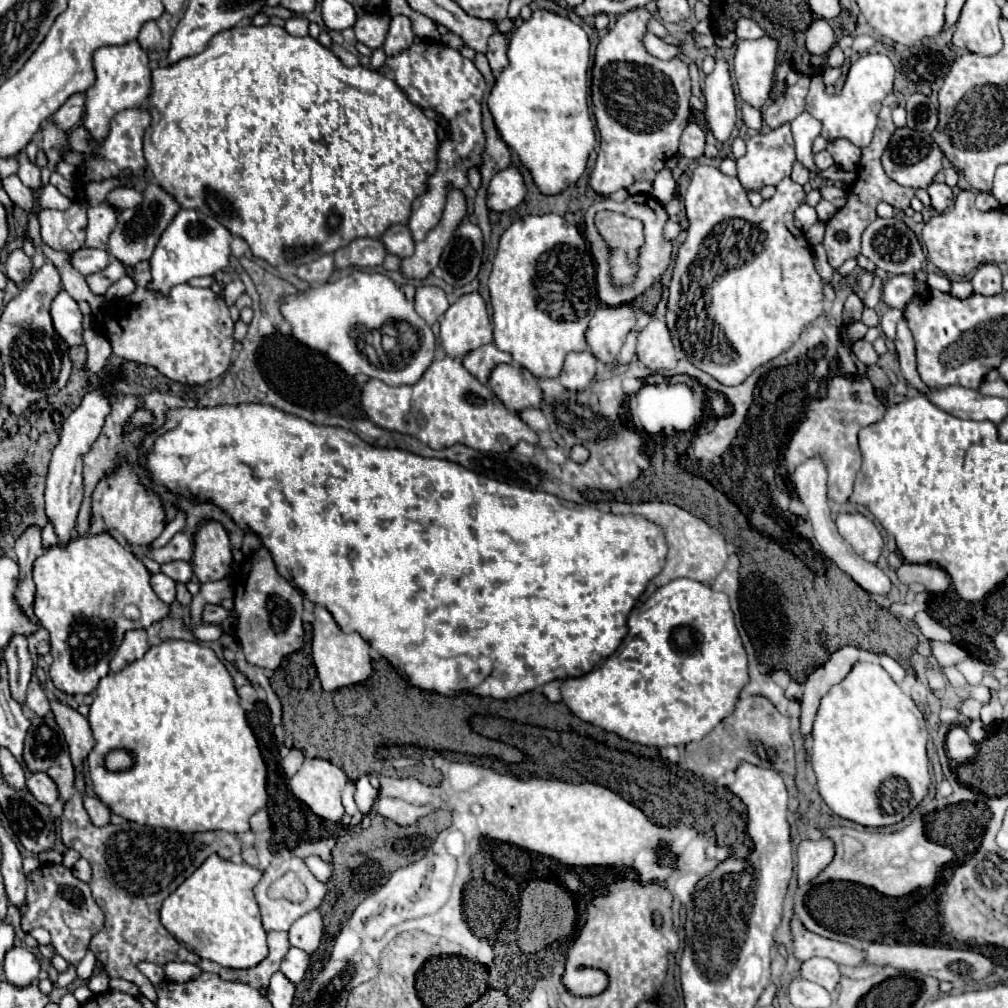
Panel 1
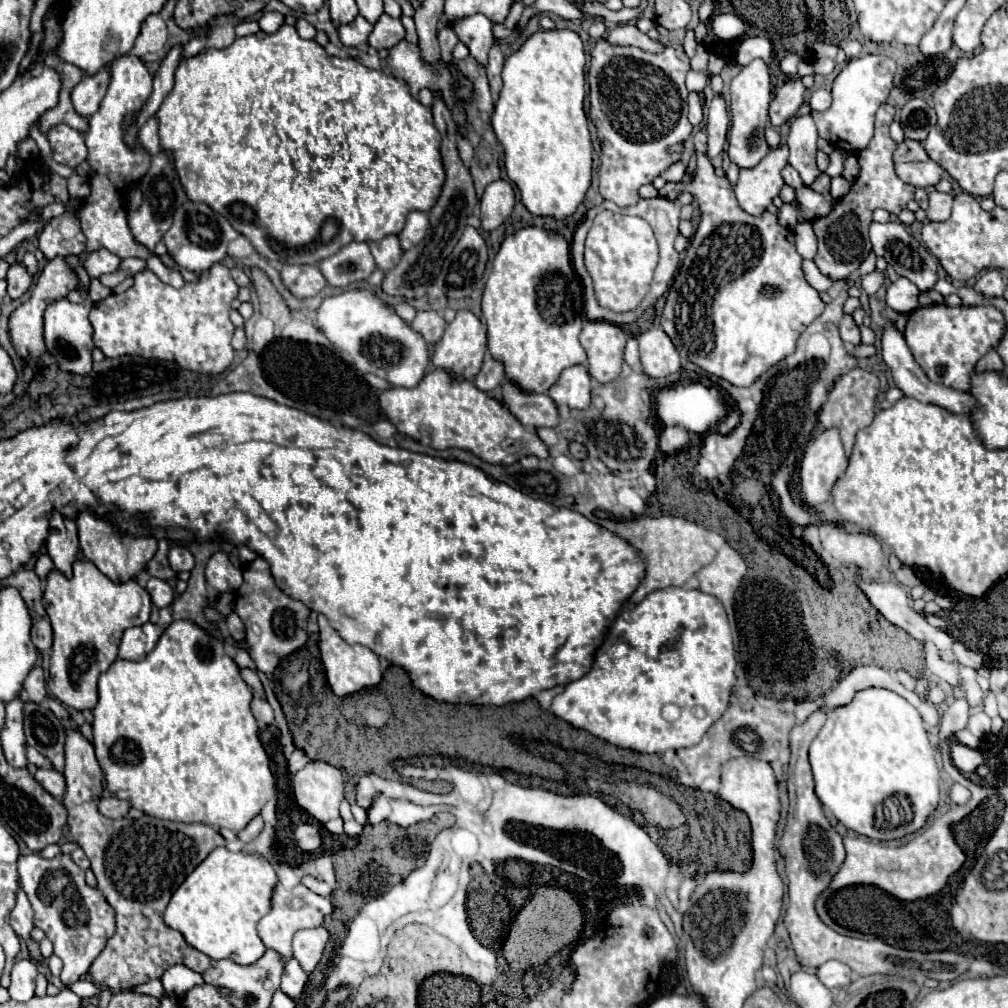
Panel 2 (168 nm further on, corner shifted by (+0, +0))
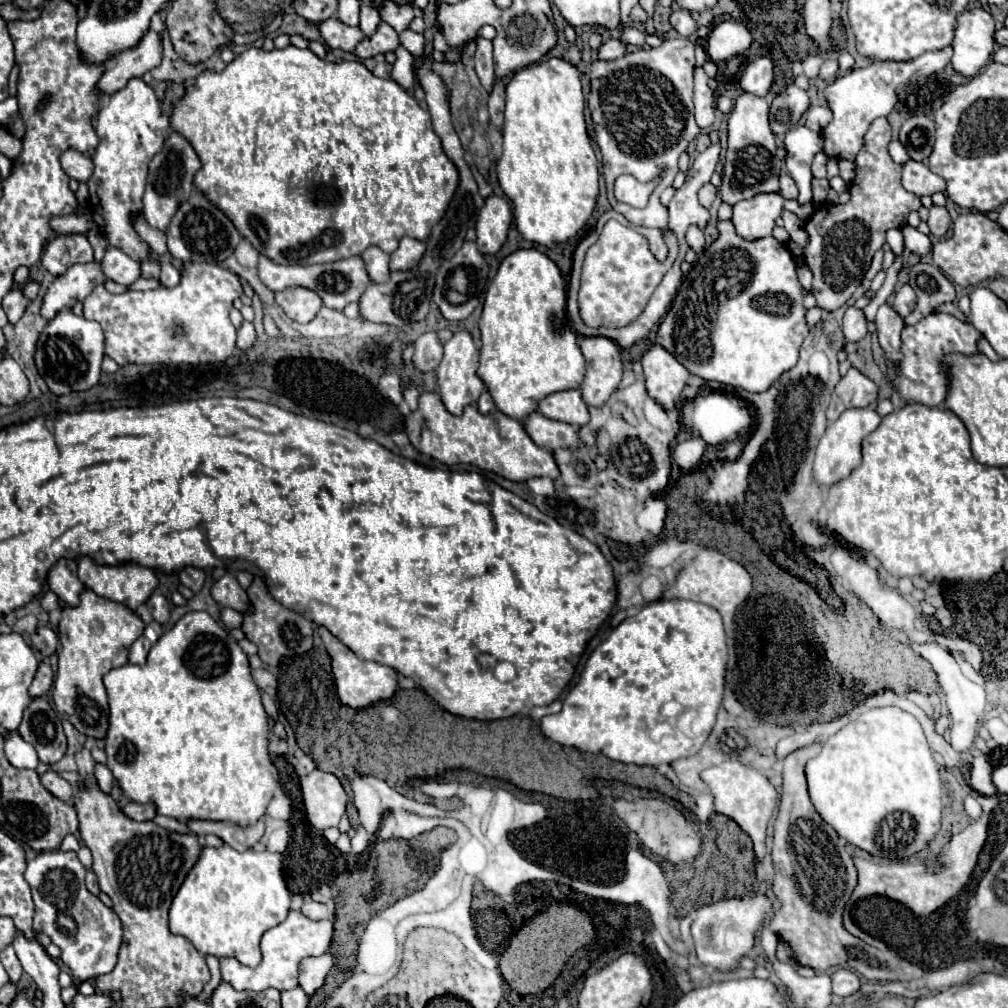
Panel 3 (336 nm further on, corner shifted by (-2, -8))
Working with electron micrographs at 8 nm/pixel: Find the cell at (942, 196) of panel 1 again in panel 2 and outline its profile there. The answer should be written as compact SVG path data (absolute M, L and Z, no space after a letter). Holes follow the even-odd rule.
M931 192L929 194L929 208L927 208L927 218L933 222L943 222L951 216L951 206L953 198L943 192Z

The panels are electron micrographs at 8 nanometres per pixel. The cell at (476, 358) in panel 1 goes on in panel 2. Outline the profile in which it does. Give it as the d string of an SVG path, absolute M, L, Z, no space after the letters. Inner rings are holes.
M487 356L483 362L483 368L481 368L479 376L473 380L473 384L483 392L491 392L501 380L503 380L503 368L499 368L499 364L495 364L495 360L491 360L491 356Z

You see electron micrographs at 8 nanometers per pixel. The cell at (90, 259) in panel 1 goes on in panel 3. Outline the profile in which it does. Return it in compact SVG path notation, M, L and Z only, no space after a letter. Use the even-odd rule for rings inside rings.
M107 248L103 260L101 260L101 270L107 280L113 280L117 284L129 286L139 278L139 268L141 264L131 260L125 252L119 248Z

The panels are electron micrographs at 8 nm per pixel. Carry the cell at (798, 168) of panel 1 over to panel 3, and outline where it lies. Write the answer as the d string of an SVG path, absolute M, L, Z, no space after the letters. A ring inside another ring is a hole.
M781 174L781 194L785 198L797 198L797 186L795 186L795 180L789 176L789 174Z

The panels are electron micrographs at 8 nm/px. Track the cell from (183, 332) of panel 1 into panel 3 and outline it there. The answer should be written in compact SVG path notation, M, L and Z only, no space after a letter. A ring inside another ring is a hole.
M185 264L181 282L175 288L155 288L145 292L127 290L119 296L105 290L105 286L93 288L83 300L83 314L101 324L105 332L105 356L113 358L119 366L125 364L215 364L225 362L236 349L237 330L229 320L233 300L243 294L239 276L217 264Z

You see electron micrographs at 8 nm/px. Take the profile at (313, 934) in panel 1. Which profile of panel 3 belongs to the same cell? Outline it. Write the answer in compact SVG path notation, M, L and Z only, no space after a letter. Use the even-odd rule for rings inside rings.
M329 952L321 956L307 956L299 964L299 986L311 996L317 988L323 986L327 972L333 966L333 956Z

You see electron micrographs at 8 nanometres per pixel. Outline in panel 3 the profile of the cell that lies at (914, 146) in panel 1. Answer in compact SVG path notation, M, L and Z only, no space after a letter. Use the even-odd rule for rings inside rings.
M907 160L903 164L903 188L917 194L917 196L925 196L925 194L935 194L935 192L945 192L947 184L941 176L937 176L935 172L931 172L927 168L925 162L917 162L917 160Z

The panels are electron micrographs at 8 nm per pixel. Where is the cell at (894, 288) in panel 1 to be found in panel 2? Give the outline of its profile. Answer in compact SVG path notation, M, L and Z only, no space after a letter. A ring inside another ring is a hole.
M899 278L887 288L887 304L895 312L915 310L917 308L917 296L919 296L919 288L915 288L915 284L911 284L907 278Z

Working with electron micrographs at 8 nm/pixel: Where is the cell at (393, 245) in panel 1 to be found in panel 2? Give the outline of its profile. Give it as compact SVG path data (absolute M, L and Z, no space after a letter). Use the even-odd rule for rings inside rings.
M387 236L379 242L369 242L369 248L371 248L371 254L377 262L377 268L383 272L395 268L395 264L401 260L401 254L403 254L399 248L397 236Z

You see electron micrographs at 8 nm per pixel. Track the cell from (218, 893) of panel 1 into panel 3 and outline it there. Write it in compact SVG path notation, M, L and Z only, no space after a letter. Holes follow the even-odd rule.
M227 844L221 848L203 848L197 864L187 874L183 886L179 888L177 896L173 898L173 904L169 910L169 930L173 934L179 934L179 936L185 936L187 940L191 940L191 944L201 954L211 954L219 960L237 958L241 964L255 968L261 962L259 940L261 940L263 932L277 926L279 922L283 922L289 914L291 892L285 886L285 880L281 874L281 864L283 864L283 856L275 854L275 852L267 852L267 850L237 852Z

